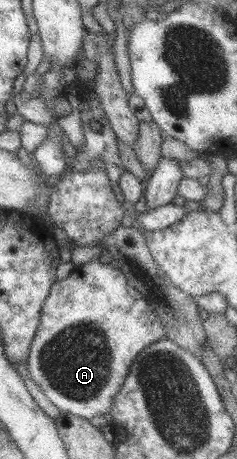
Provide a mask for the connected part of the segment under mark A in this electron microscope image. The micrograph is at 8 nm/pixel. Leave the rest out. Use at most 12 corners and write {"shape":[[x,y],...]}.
{"shape":[[118,268],[53,282],[26,368],[59,411],[107,417],[163,323]]}

